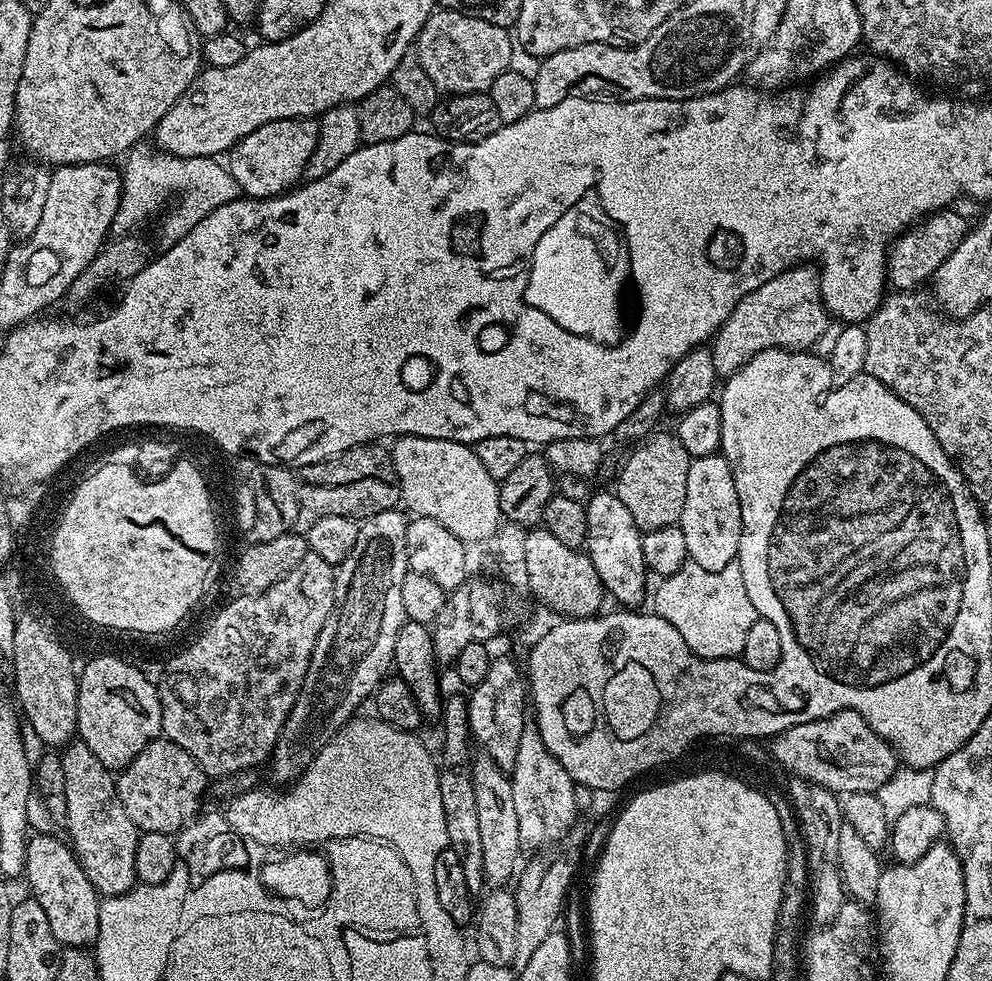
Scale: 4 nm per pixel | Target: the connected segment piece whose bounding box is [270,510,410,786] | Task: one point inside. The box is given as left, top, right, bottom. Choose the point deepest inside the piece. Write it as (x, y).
(353, 654)

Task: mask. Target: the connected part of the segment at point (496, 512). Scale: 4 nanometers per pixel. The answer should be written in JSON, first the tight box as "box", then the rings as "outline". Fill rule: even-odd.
{"box":[390,436,502,542],"outline":[[[398,436],[391,441],[390,455],[400,483],[400,494],[403,503],[408,503],[409,513],[442,522],[450,534],[465,542],[488,542],[496,535],[496,529],[502,523],[498,502],[500,486],[486,474],[486,466],[478,462],[469,445],[438,438]]]}

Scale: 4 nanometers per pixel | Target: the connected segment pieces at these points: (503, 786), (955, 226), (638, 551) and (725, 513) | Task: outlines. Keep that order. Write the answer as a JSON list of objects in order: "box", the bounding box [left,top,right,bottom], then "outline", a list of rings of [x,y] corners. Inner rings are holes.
[{"box":[473,754,522,886],"outline":[[[486,754],[473,759],[474,798],[478,809],[478,831],[482,837],[482,870],[485,881],[492,886],[504,886],[517,875],[521,863],[522,845],[518,834],[518,814],[514,807],[512,777]]]},{"box":[886,210,970,290],"outline":[[[941,210],[912,225],[897,236],[890,245],[886,276],[896,290],[916,290],[920,283],[936,275],[938,266],[962,242],[968,232],[970,220],[953,210]]]},{"box":[584,491,650,610],"outline":[[[615,491],[596,492],[584,504],[586,510],[586,538],[584,543],[590,562],[594,562],[594,570],[598,570],[598,578],[602,578],[602,586],[609,597],[617,600],[617,605],[628,610],[636,610],[645,603],[649,591],[650,573],[642,558],[642,529],[634,522],[634,514],[626,510]]]},{"box":[679,454,742,572],"outline":[[[723,454],[697,456],[689,463],[686,502],[682,506],[679,526],[686,537],[689,561],[702,566],[702,570],[717,572],[739,557],[742,510],[734,486],[734,474]]]}]

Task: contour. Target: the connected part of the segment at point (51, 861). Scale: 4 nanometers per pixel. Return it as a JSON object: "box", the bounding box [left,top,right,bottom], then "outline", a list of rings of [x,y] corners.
{"box":[24,834,102,949],"outline":[[[39,834],[33,835],[29,839],[26,846],[24,876],[26,881],[28,880],[29,886],[32,887],[31,899],[36,900],[38,906],[42,906],[46,918],[50,918],[50,930],[54,930],[54,938],[58,938],[61,946],[87,949],[89,946],[95,945],[98,938],[98,910],[102,897],[90,882],[90,878],[86,878],[79,860],[76,859],[76,853],[63,839],[61,839],[62,841],[56,839],[55,835],[42,836]]]}

